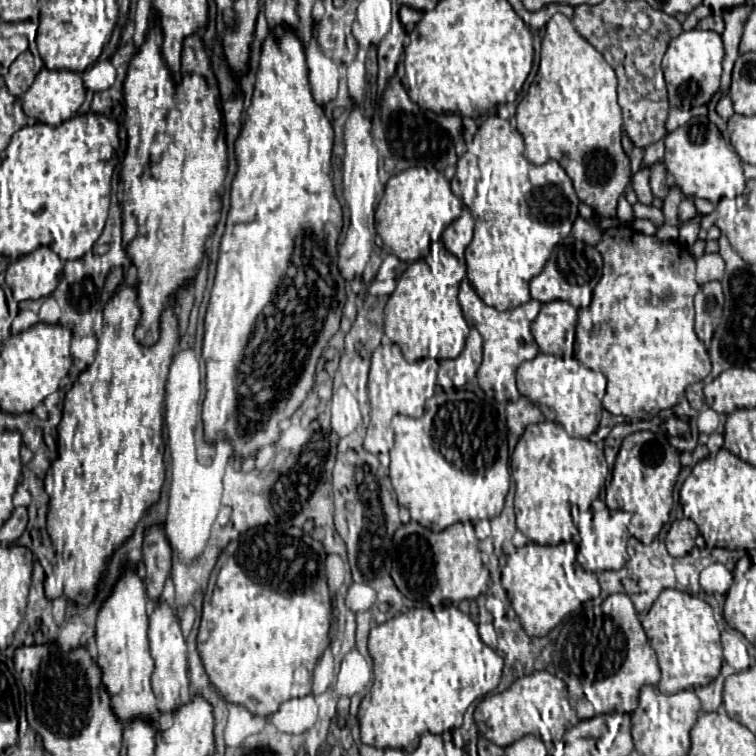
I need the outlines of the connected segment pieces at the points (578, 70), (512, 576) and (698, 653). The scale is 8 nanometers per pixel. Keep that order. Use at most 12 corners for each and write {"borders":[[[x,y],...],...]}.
{"borders":[[[554,14],[516,128],[614,218],[632,180],[616,74]],[[528,542],[502,586],[528,636],[601,604],[599,572],[573,542]],[[664,590],[642,626],[658,690],[720,674],[720,628],[706,600]]]}

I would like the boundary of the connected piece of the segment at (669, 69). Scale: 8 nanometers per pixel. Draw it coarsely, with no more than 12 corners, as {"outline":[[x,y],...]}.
{"outline":[[694,28],[662,60],[670,108],[720,88],[722,36]]}

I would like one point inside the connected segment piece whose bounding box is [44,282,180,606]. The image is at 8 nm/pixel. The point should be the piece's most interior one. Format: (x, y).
(110, 469)

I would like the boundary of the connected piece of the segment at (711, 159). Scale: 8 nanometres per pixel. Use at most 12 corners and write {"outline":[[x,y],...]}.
{"outline":[[706,116],[666,136],[682,194],[744,192],[738,154]]}

